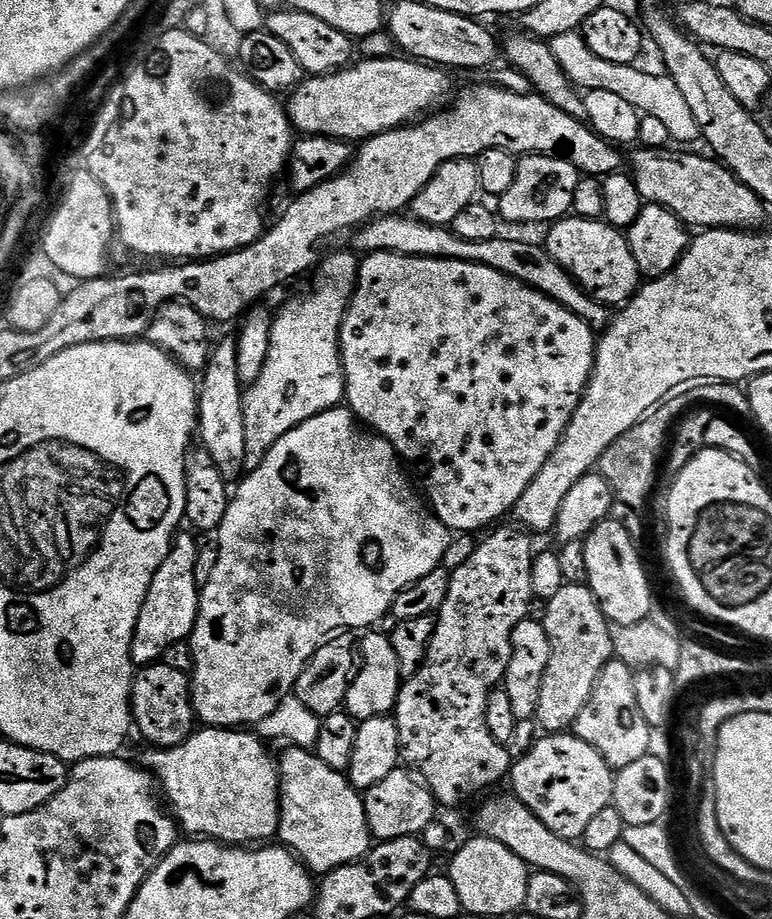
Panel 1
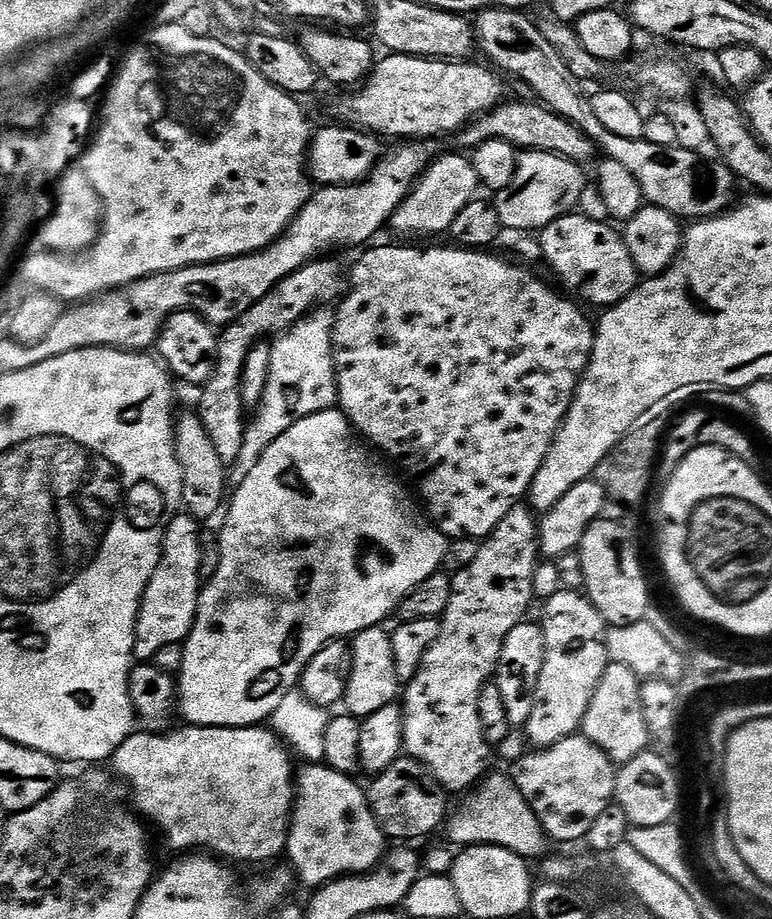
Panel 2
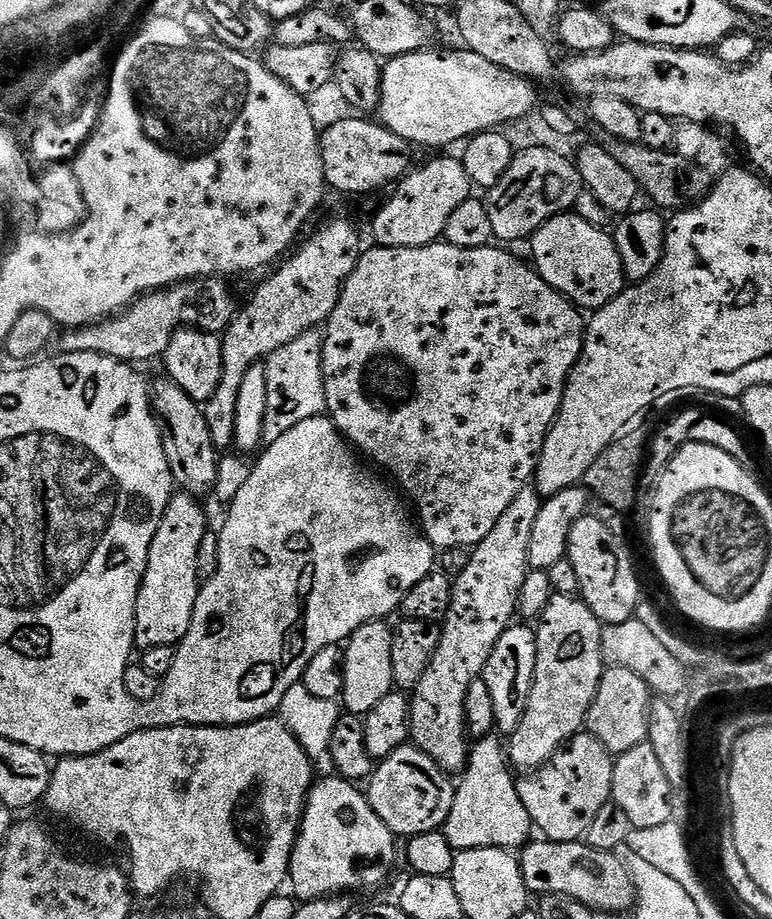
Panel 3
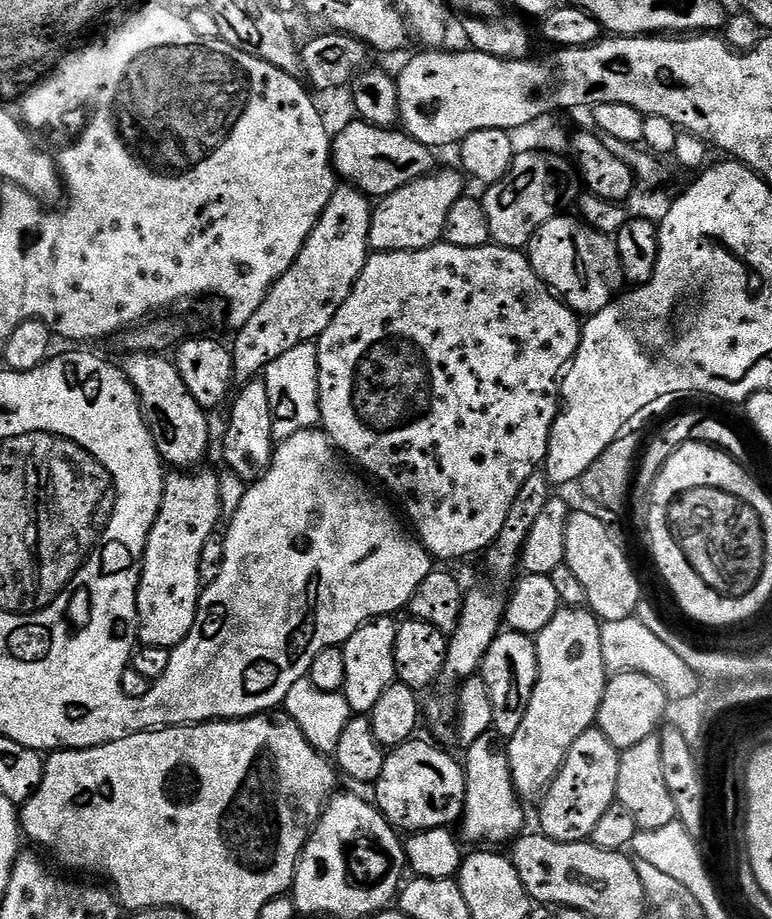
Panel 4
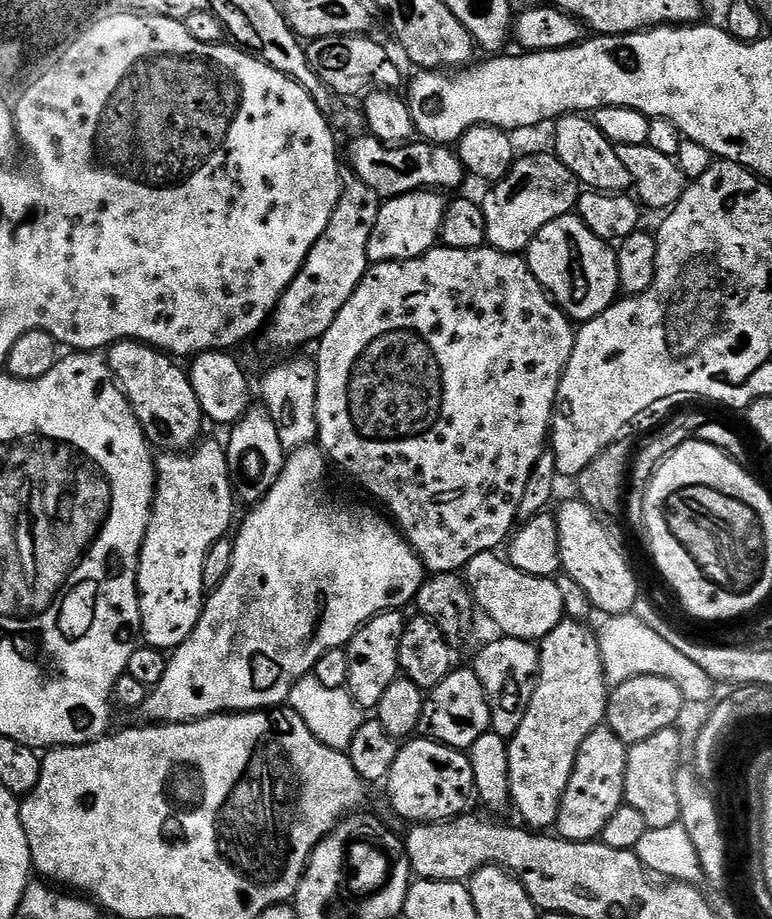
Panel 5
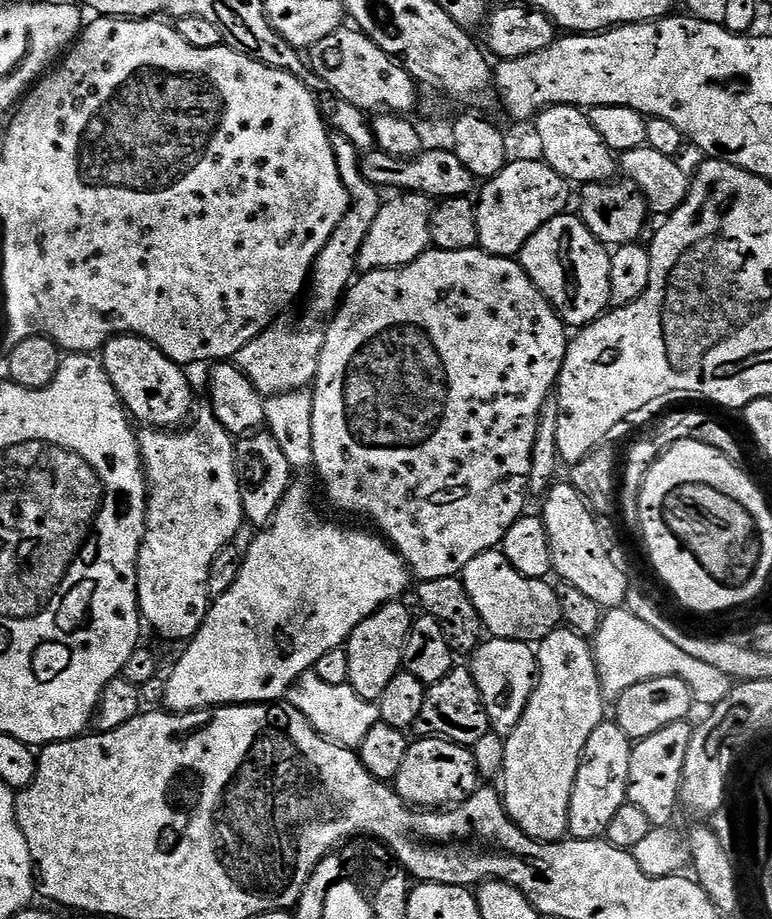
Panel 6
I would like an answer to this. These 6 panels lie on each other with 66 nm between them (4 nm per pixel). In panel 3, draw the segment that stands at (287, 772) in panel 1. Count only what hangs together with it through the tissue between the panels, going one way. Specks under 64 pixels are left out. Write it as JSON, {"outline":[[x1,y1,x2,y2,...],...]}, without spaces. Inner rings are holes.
{"outline":[[328,774,320,779,317,779,315,783,313,783,312,789,308,791,308,805,304,808,304,821,300,823,300,836,296,839,296,845,292,851,290,886,292,884,294,888,292,889,293,895,302,902,305,900,317,900,318,897,339,895,340,893,349,891,348,888,354,890,374,890,380,887,389,878,390,872,398,858,398,852,396,850,396,844,398,844,397,837,392,835,391,830,386,826,386,822,382,822,382,818,378,818,378,814,374,814,367,795,365,795,361,789,359,792,359,790,356,789,359,787,357,787,353,781,345,780,344,777,339,774]]}

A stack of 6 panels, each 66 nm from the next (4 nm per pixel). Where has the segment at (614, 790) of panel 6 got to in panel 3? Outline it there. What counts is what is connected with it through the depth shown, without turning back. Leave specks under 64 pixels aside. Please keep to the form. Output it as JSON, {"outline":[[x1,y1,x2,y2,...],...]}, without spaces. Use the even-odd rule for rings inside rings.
{"outline":[[584,730,572,737,548,763,521,775,516,789,533,825,539,831,541,828,544,831,541,833,556,844,571,844,587,837,590,822,594,822,598,810,610,803,613,778,613,753,608,752,591,732]]}

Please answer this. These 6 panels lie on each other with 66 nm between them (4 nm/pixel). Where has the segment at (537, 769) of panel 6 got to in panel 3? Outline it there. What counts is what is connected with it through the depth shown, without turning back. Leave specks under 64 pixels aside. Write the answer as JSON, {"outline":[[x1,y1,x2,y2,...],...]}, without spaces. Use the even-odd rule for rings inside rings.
{"outline":[[553,595,538,625,540,628,535,629,536,677,530,690,530,702,518,730,511,733,507,745,511,763,517,769,524,768,520,770,542,767,572,737,580,735,606,667,600,619,583,599]]}

